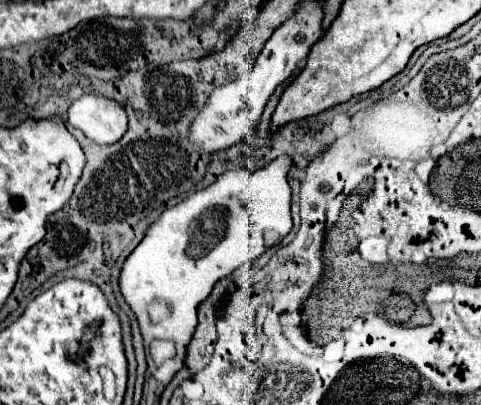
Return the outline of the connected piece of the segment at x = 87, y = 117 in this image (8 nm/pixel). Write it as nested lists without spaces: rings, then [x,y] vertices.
[[[83,95],[69,109],[69,123],[99,145],[117,143],[127,131],[125,109],[105,95]]]

